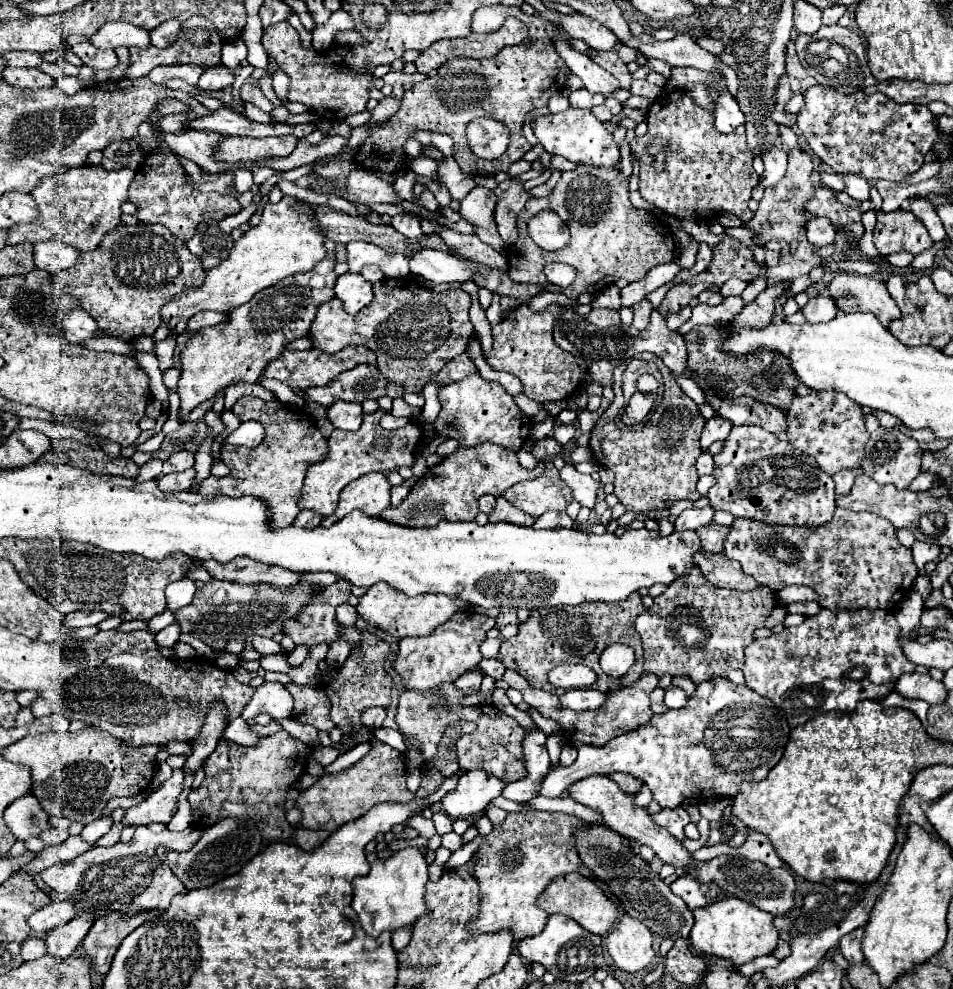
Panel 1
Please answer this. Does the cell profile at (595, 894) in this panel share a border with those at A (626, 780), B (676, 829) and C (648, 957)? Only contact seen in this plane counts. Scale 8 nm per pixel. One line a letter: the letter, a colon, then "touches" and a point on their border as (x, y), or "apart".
A: apart
B: apart
C: touches (611, 926)

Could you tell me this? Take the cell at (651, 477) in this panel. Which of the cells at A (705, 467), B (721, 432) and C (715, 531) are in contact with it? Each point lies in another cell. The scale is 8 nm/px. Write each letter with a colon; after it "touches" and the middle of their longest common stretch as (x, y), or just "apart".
A: touches (695, 464)
B: touches (700, 435)
C: apart

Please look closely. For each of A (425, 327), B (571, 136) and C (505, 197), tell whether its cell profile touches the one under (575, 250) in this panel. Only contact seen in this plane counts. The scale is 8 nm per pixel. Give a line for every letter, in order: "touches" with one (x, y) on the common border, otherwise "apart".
A: apart
B: touches (597, 166)
C: touches (516, 222)

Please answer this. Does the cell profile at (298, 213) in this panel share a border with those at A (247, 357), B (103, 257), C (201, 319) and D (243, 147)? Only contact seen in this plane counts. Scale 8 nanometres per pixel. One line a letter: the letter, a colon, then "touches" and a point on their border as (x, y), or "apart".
A: touches (285, 278)
B: touches (179, 293)
C: touches (202, 311)
D: apart

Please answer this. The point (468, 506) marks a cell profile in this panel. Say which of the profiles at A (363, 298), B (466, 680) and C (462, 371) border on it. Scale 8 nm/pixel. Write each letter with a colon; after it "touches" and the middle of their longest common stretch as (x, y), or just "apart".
A: apart
B: apart
C: apart

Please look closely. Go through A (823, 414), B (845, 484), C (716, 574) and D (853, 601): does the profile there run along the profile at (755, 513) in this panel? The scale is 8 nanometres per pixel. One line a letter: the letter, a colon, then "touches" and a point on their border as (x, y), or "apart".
A: touches (807, 455)
B: touches (834, 486)
C: apart
D: touches (788, 525)

